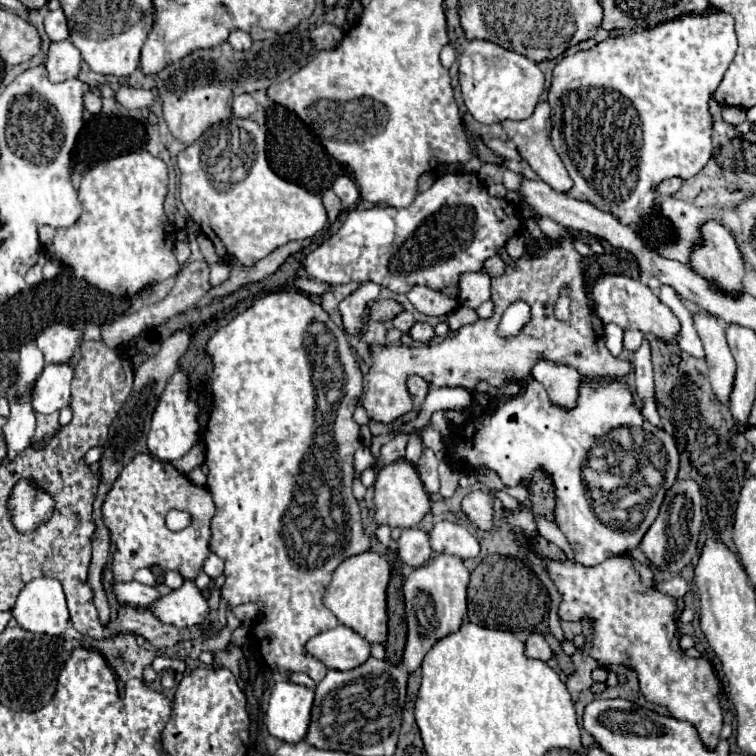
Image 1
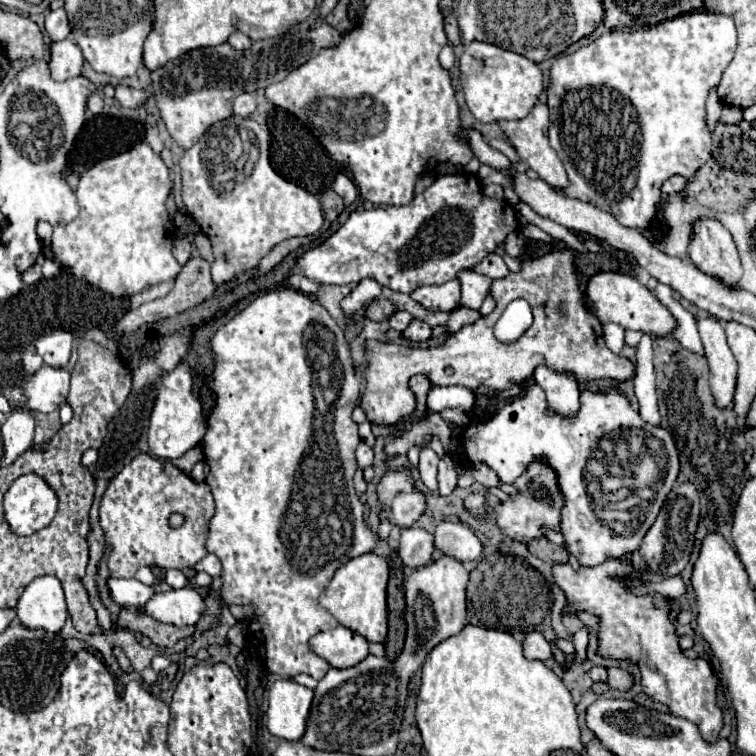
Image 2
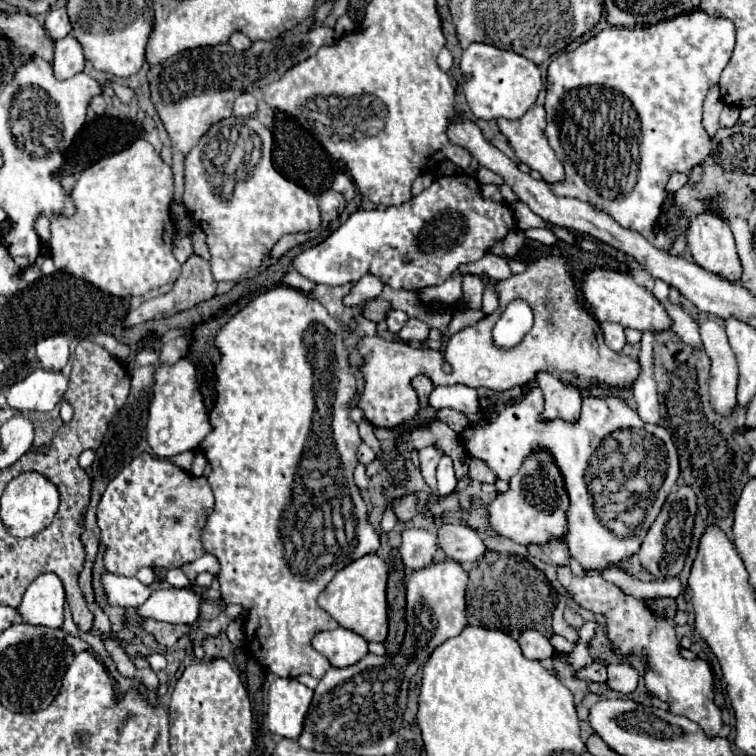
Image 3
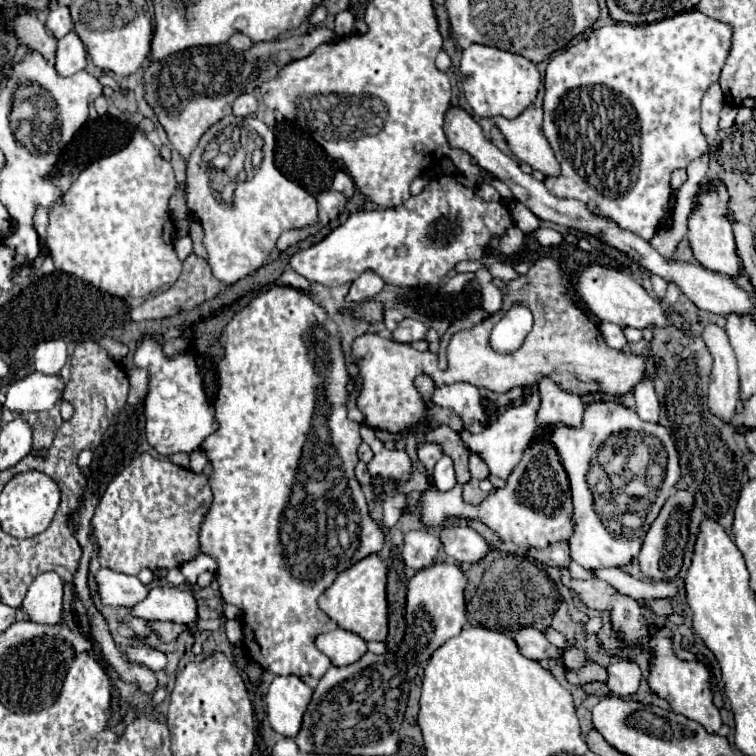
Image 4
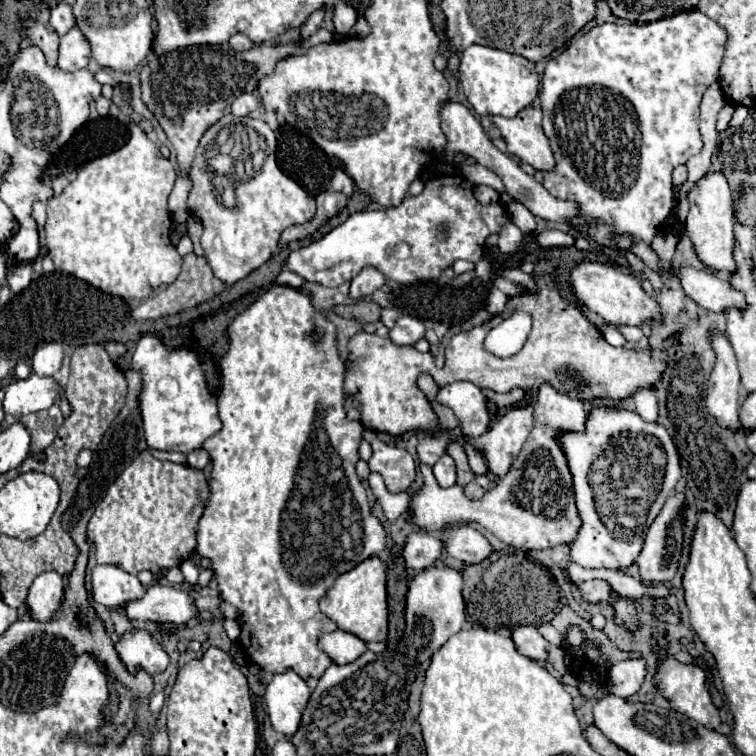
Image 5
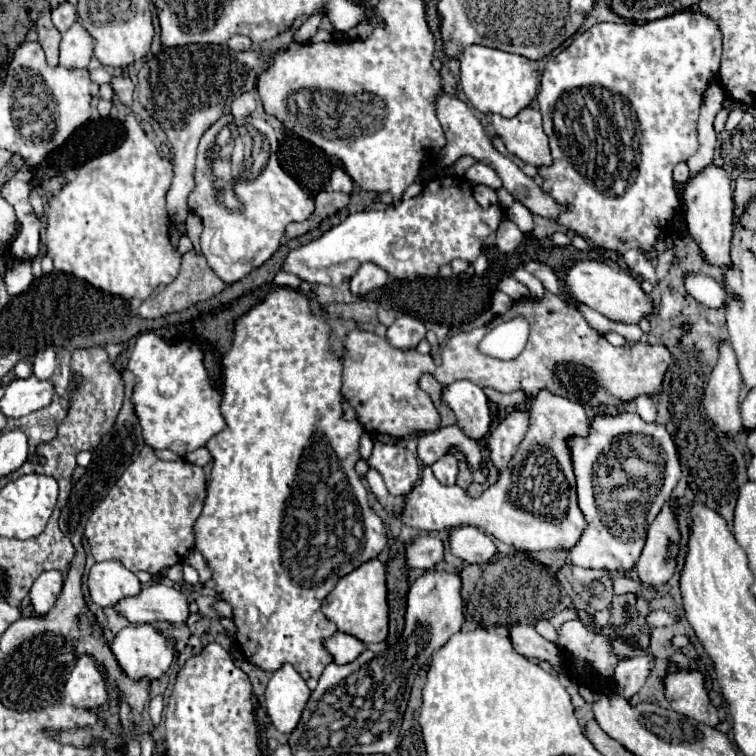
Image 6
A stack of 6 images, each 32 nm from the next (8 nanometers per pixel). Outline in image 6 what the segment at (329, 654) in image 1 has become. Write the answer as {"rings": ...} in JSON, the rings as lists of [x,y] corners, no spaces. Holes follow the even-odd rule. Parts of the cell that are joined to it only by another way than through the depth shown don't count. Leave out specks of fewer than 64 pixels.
{"rings":[[[346,632],[332,634],[330,638],[324,640],[324,646],[328,648],[328,654],[334,658],[336,664],[348,664],[366,650],[366,646],[358,638]]]}

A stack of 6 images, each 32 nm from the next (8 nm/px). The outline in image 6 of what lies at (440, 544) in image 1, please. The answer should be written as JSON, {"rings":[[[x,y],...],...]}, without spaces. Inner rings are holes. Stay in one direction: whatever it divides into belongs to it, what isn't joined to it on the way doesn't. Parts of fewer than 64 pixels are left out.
{"rings":[[[458,526],[448,534],[450,552],[468,564],[484,564],[496,554],[492,540],[474,526]]]}

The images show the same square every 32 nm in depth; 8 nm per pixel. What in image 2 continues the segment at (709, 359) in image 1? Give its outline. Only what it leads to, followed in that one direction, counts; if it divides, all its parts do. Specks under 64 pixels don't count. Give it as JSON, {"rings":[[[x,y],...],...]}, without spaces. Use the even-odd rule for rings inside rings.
{"rings":[[[696,316],[696,326],[710,366],[710,388],[720,408],[732,406],[736,388],[736,360],[726,344],[724,324],[712,316]]]}

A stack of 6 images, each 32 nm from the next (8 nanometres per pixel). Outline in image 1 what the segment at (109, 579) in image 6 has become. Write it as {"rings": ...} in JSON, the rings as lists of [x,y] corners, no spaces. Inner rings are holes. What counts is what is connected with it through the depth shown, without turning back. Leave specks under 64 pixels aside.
{"rings":[[[116,582],[116,596],[120,602],[132,604],[132,606],[144,606],[148,608],[148,604],[152,604],[152,600],[160,600],[160,592],[154,586],[144,586],[138,582]]]}

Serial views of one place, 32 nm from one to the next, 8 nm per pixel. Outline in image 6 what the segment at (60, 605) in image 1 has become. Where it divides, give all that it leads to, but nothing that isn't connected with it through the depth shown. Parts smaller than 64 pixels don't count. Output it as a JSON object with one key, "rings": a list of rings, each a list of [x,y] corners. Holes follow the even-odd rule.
{"rings":[[[58,570],[42,572],[36,578],[36,582],[30,588],[30,606],[36,616],[46,616],[54,608],[62,592],[62,586],[64,586],[64,574]]]}

